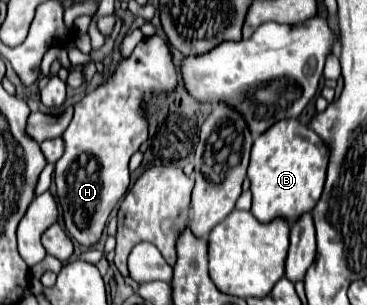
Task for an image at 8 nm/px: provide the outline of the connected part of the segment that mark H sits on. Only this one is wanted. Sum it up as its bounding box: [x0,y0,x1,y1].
[54,37,176,247]

